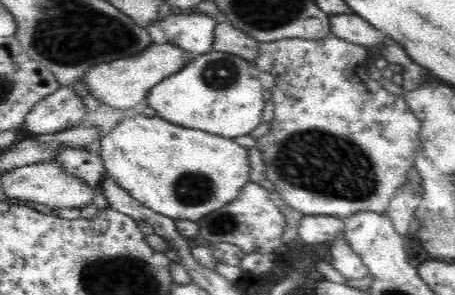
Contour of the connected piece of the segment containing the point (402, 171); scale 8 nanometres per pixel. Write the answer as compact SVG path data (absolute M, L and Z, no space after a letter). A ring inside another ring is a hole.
M328 35L326 38L307 40L302 38L283 39L277 42L260 42L260 50L254 60L255 67L261 71L268 71L275 76L275 86L271 89L271 101L274 103L274 117L270 122L268 132L257 139L257 148L261 152L265 165L266 180L275 185L281 198L292 208L299 210L305 215L330 214L333 217L349 217L350 214L369 210L375 213L385 214L389 207L392 196L395 192L410 179L414 179L413 160L414 153L419 147L420 121L408 108L405 101L405 94L395 95L386 92L382 85L370 78L368 71L370 62L366 47L352 44L336 36Z

